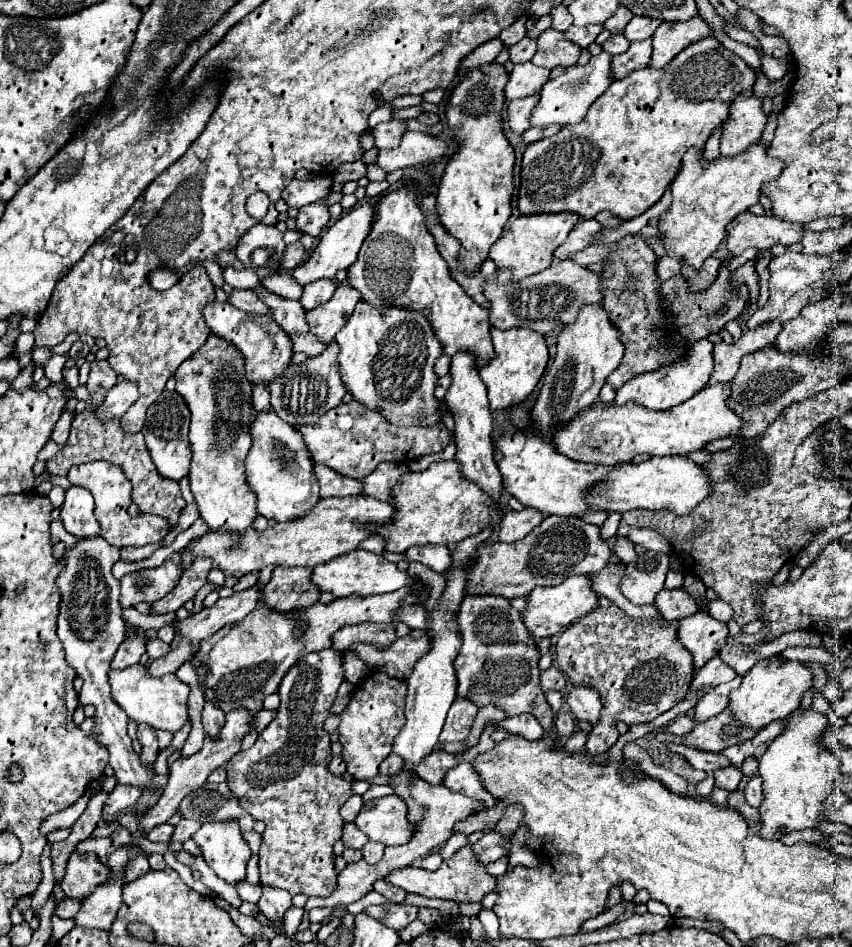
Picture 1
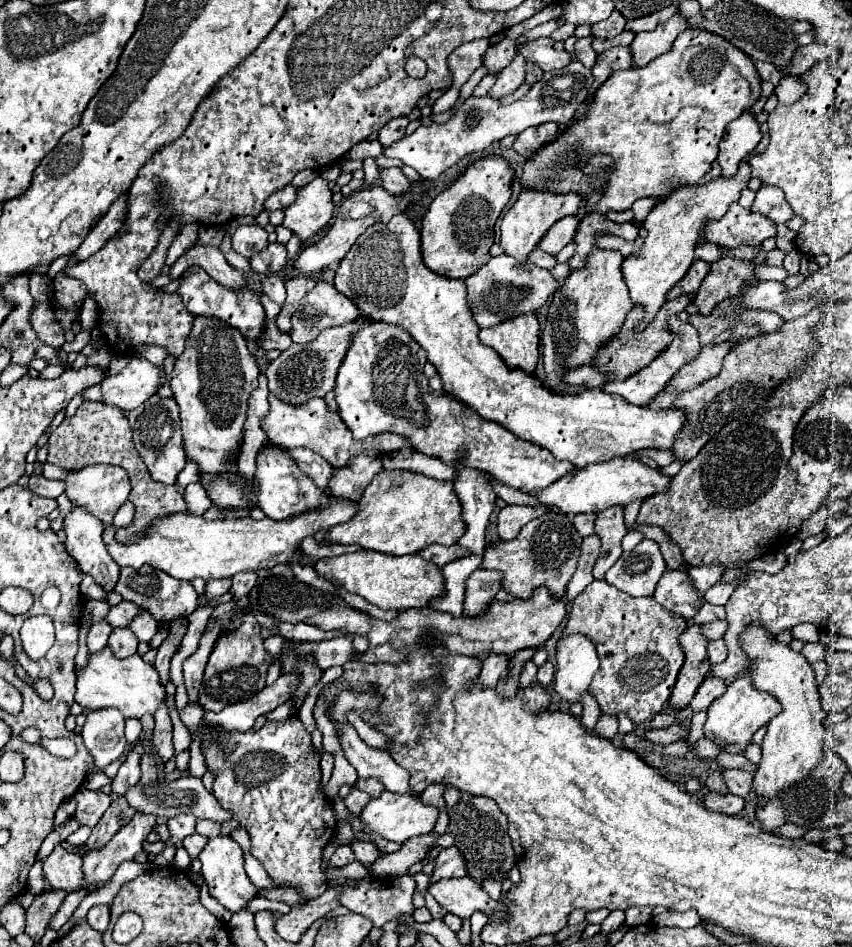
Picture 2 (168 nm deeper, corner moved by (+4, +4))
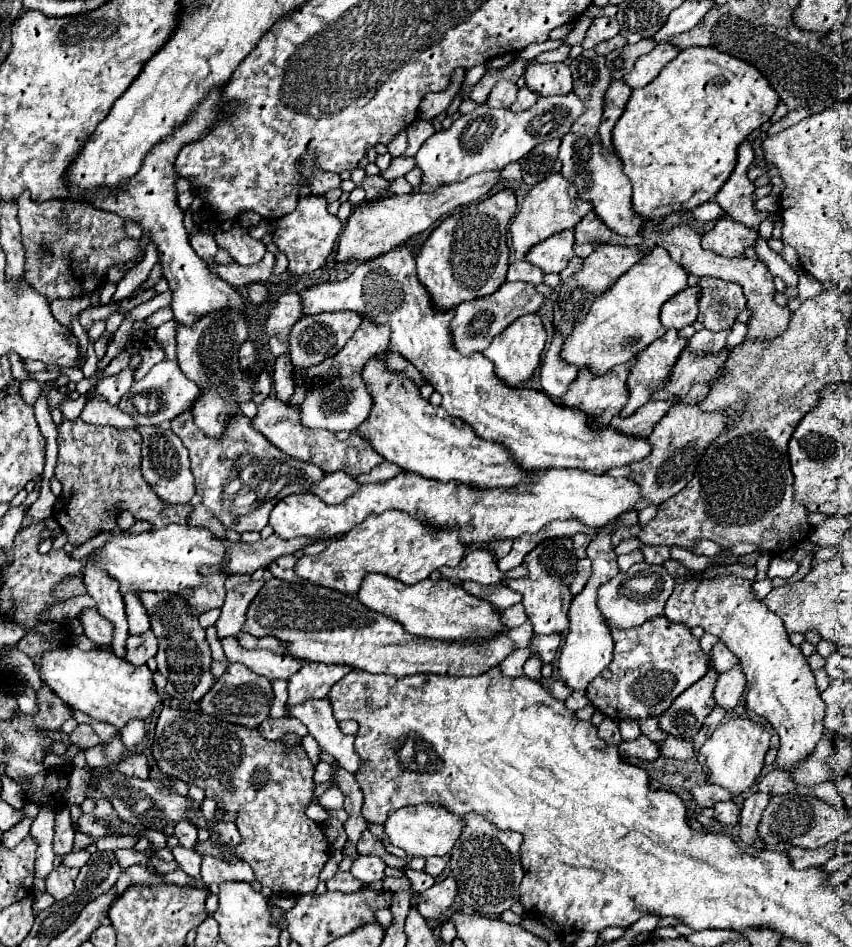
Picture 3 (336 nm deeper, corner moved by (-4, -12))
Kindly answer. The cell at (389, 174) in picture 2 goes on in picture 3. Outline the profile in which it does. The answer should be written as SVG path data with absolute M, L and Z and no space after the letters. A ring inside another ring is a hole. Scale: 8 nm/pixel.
M377 174L377 176L365 176L365 178L363 178L361 188L365 190L365 194L367 194L367 196L371 196L371 198L373 198L373 196L375 196L375 194L379 194L381 190L385 190L385 186L387 186L387 184L389 184L389 182Z

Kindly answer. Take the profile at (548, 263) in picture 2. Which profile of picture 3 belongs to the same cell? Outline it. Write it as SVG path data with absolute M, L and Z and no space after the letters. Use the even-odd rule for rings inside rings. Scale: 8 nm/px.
M521 260L521 262L509 264L507 280L509 280L509 282L531 282L531 284L541 284L541 282L543 282L543 272L539 272L539 268L535 268L535 266L529 264L527 260Z

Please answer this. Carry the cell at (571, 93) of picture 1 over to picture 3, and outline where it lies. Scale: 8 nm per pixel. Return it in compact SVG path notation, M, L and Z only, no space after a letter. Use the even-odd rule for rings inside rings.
M573 92L539 98L535 106L523 112L511 112L509 108L489 108L487 104L481 104L473 112L459 116L449 130L435 132L425 140L415 156L417 166L423 170L421 190L431 192L443 184L465 180L471 174L501 170L503 166L523 158L537 144L563 138L581 114L583 102Z

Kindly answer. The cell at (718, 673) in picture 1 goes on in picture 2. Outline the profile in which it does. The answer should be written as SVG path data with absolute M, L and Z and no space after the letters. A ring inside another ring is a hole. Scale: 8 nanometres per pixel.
M723 640L709 642L709 662L711 662L711 666L723 662L725 658L727 658L727 648L725 648Z

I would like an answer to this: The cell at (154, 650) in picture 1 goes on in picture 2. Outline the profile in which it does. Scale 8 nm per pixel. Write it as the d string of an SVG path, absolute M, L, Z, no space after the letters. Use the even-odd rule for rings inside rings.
M147 612L147 614L143 614L143 616L137 616L137 618L131 622L129 628L133 630L133 634L135 634L141 642L151 642L151 638L153 638L155 632L157 632L157 622L155 622L155 618Z

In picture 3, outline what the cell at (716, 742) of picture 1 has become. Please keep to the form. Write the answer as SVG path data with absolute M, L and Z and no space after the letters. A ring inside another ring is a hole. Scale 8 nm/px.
M641 734L635 740L621 742L619 752L633 756L633 758L639 758L639 760L655 760L655 758L659 758L659 744L651 742L647 736Z

